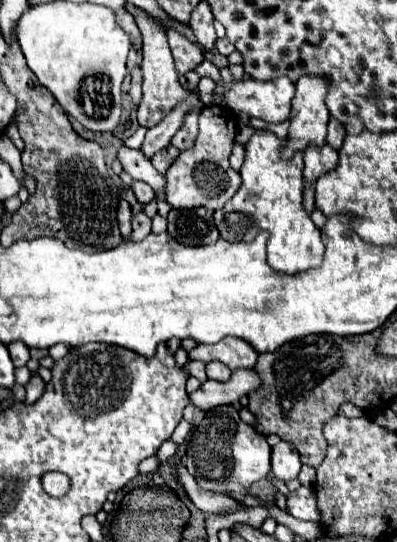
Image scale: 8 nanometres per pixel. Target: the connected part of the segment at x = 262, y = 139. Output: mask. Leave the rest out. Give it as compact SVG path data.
M258 130L250 138L246 144L246 160L240 168L242 188L220 212L214 212L214 224L220 238L228 242L252 242L262 230L266 230L270 234L268 266L282 274L298 274L322 264L324 244L320 230L302 208L302 152L286 162L280 158L282 146L284 138L278 138L272 132Z

